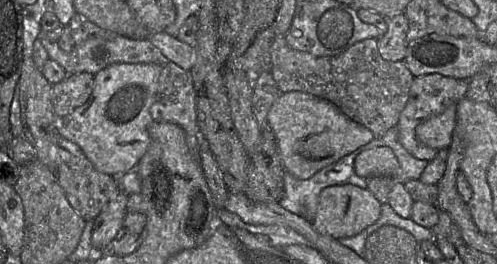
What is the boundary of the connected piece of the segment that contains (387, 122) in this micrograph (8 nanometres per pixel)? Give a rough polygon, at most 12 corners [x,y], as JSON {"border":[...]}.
{"border":[[375,38],[337,56],[272,45],[282,93],[328,100],[374,138],[397,125],[414,79]]}

